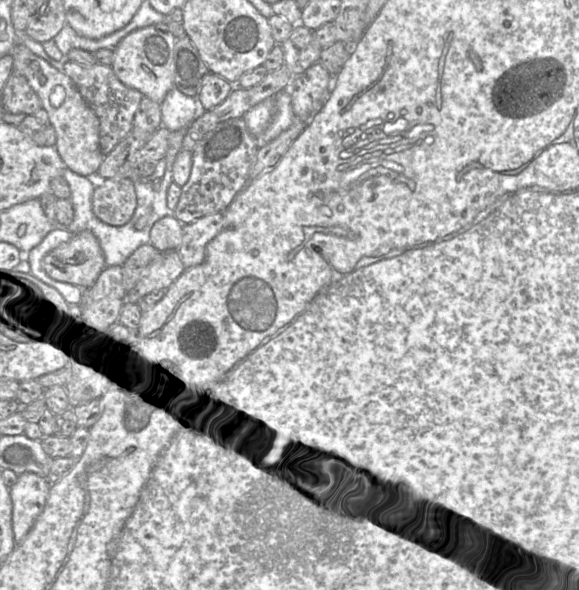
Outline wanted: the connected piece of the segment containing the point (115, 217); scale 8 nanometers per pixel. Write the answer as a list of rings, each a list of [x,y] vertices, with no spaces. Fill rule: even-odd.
[[[130,177],[97,180],[92,210],[102,222],[123,226],[132,218],[136,206],[135,187]]]

